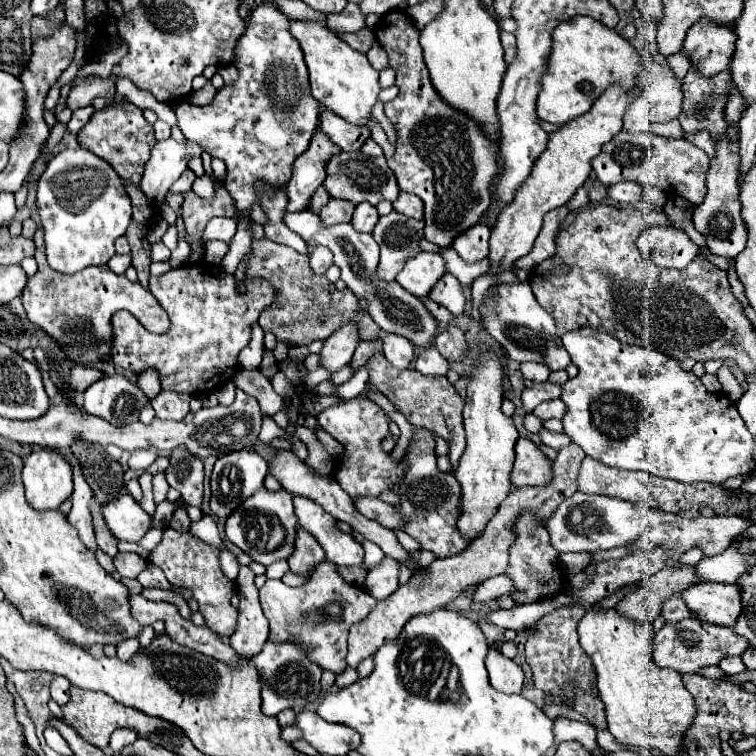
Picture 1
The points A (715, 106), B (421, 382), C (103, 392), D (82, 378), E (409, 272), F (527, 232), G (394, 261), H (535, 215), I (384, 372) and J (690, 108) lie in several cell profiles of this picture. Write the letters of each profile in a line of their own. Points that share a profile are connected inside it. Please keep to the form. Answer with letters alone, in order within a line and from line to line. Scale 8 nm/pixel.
A J
B I
C
D
E
F H
G

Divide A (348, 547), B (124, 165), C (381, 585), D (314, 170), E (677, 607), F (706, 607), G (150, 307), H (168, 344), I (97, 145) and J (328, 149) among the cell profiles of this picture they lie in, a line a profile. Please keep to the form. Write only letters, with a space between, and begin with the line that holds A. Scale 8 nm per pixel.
A
B I
C
D J
E
F
G
H

